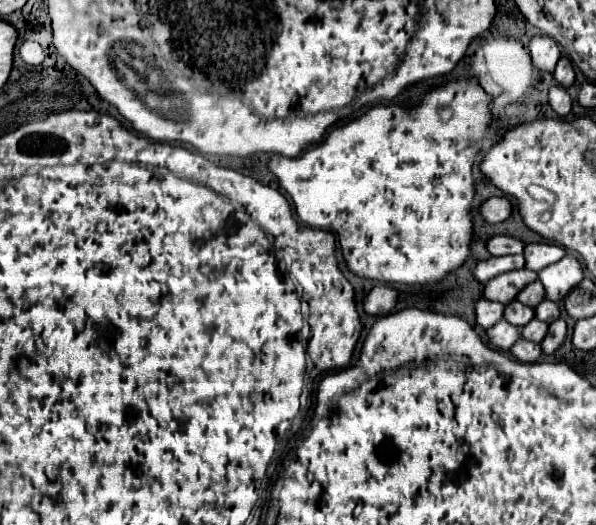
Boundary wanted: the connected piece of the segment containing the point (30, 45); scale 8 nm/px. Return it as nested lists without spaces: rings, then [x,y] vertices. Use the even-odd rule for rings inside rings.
[[[26,40],[26,42],[20,46],[20,56],[22,56],[22,60],[24,60],[26,64],[38,66],[38,64],[42,64],[42,60],[44,60],[44,50],[42,50],[42,46],[40,46],[38,42]]]

